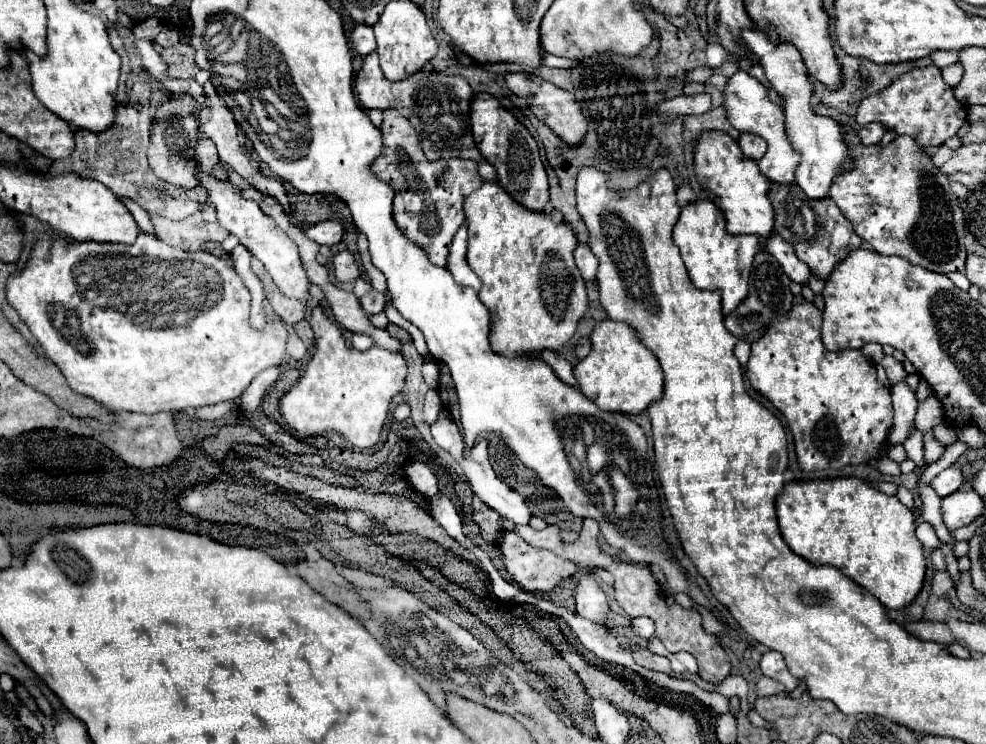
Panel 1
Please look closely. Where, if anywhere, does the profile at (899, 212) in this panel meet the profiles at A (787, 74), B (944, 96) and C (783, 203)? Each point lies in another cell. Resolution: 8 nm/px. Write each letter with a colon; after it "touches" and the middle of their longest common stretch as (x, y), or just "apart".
A: touches (850, 156)
B: touches (913, 139)
C: touches (847, 219)

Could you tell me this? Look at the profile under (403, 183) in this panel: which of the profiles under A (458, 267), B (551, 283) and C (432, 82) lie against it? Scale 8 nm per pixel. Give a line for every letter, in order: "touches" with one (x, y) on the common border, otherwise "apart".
A: touches (450, 245)
B: touches (465, 200)
C: touches (420, 143)

